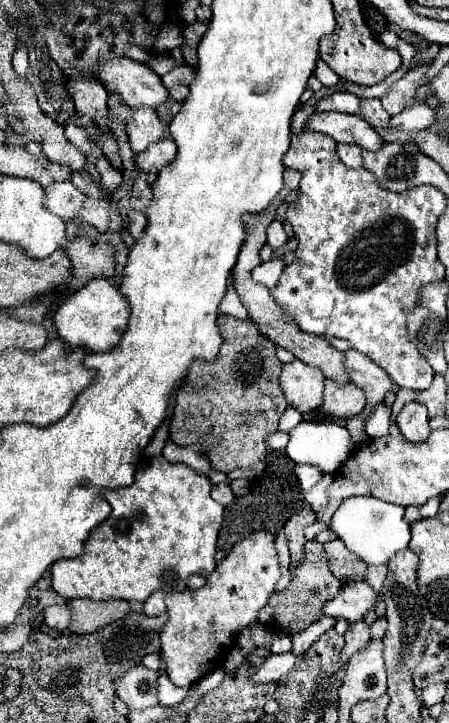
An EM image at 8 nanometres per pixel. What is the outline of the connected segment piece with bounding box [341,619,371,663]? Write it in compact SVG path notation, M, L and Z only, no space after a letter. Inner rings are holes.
M361 619L355 623L349 623L349 629L345 633L345 647L341 651L341 659L343 663L349 661L349 657L357 651L361 651L361 647L365 647L365 643L371 639L369 635L369 625Z

